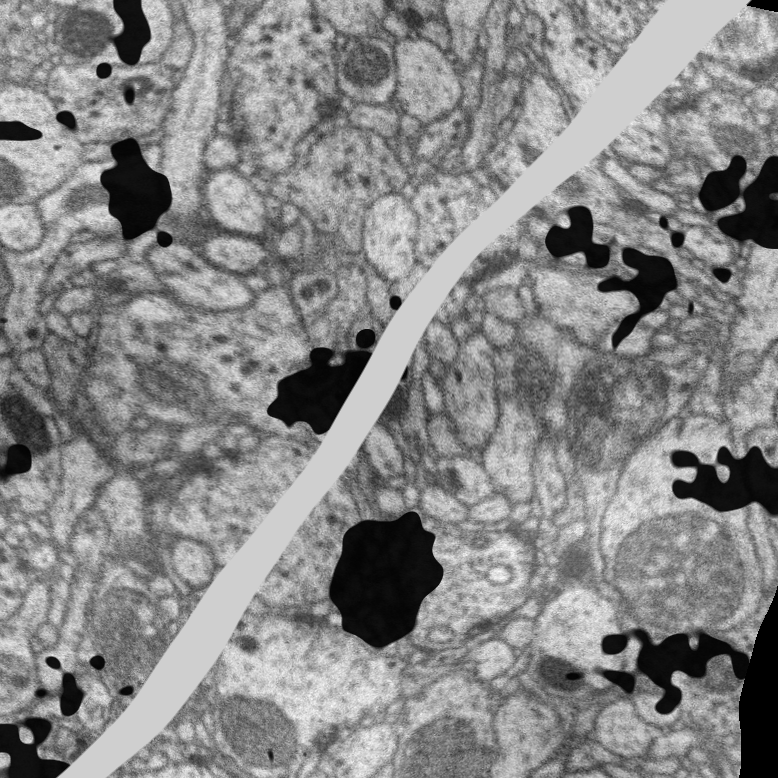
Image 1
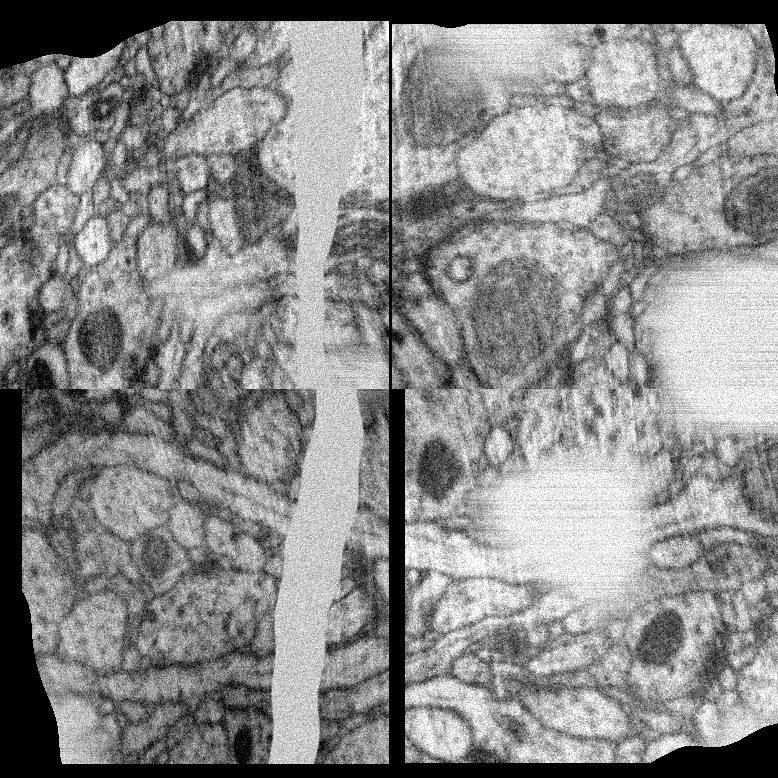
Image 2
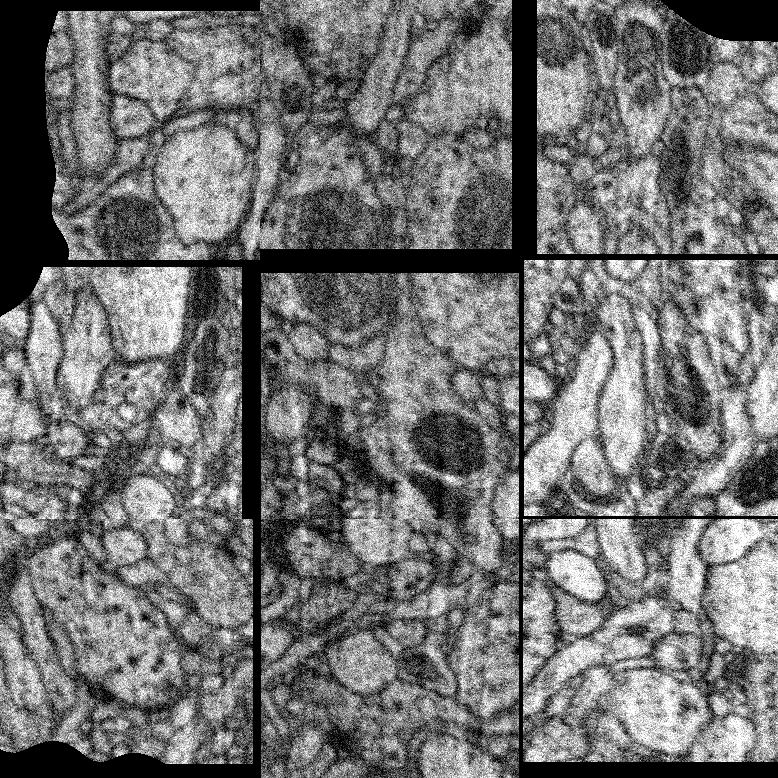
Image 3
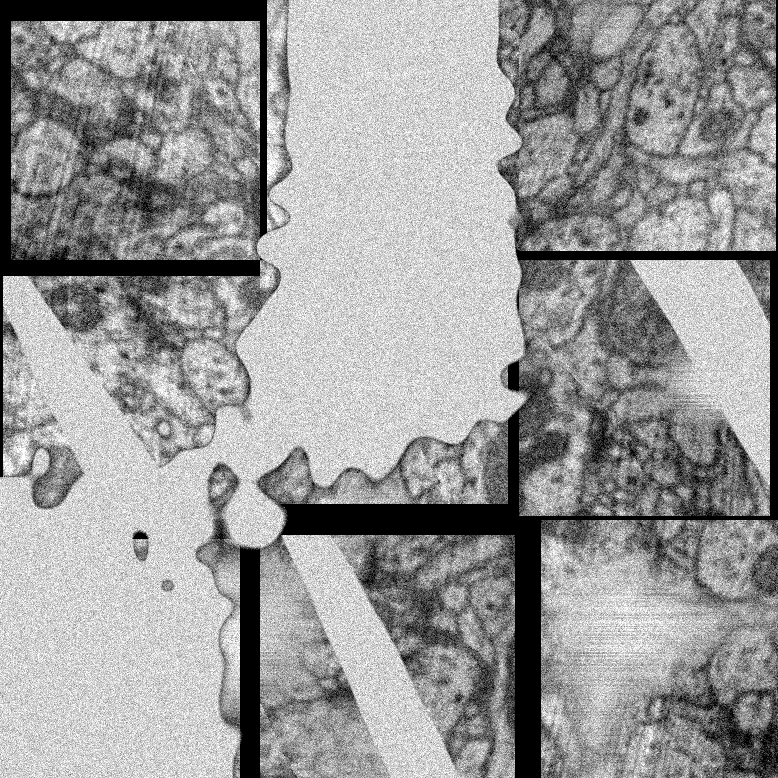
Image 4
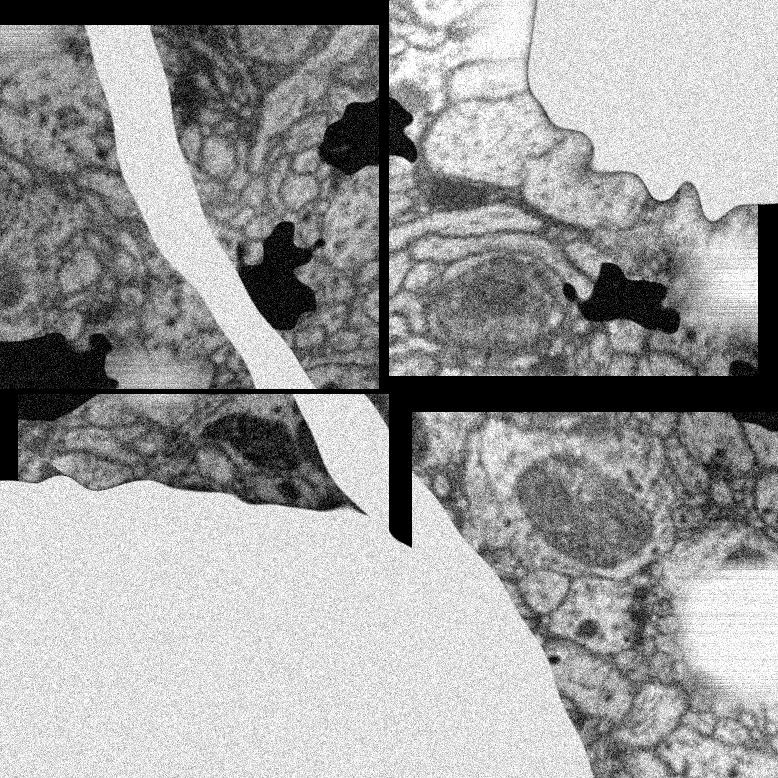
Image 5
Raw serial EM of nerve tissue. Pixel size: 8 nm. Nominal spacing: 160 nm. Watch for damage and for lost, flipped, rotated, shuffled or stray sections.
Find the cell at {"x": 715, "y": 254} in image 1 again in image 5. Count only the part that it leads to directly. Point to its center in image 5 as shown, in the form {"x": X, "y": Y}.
{"x": 217, "y": 155}

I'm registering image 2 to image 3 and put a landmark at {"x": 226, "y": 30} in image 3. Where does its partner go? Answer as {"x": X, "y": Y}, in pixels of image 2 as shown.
{"x": 688, "y": 117}

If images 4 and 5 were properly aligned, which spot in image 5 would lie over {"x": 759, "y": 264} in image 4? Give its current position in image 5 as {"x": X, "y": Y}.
{"x": 478, "y": 281}

